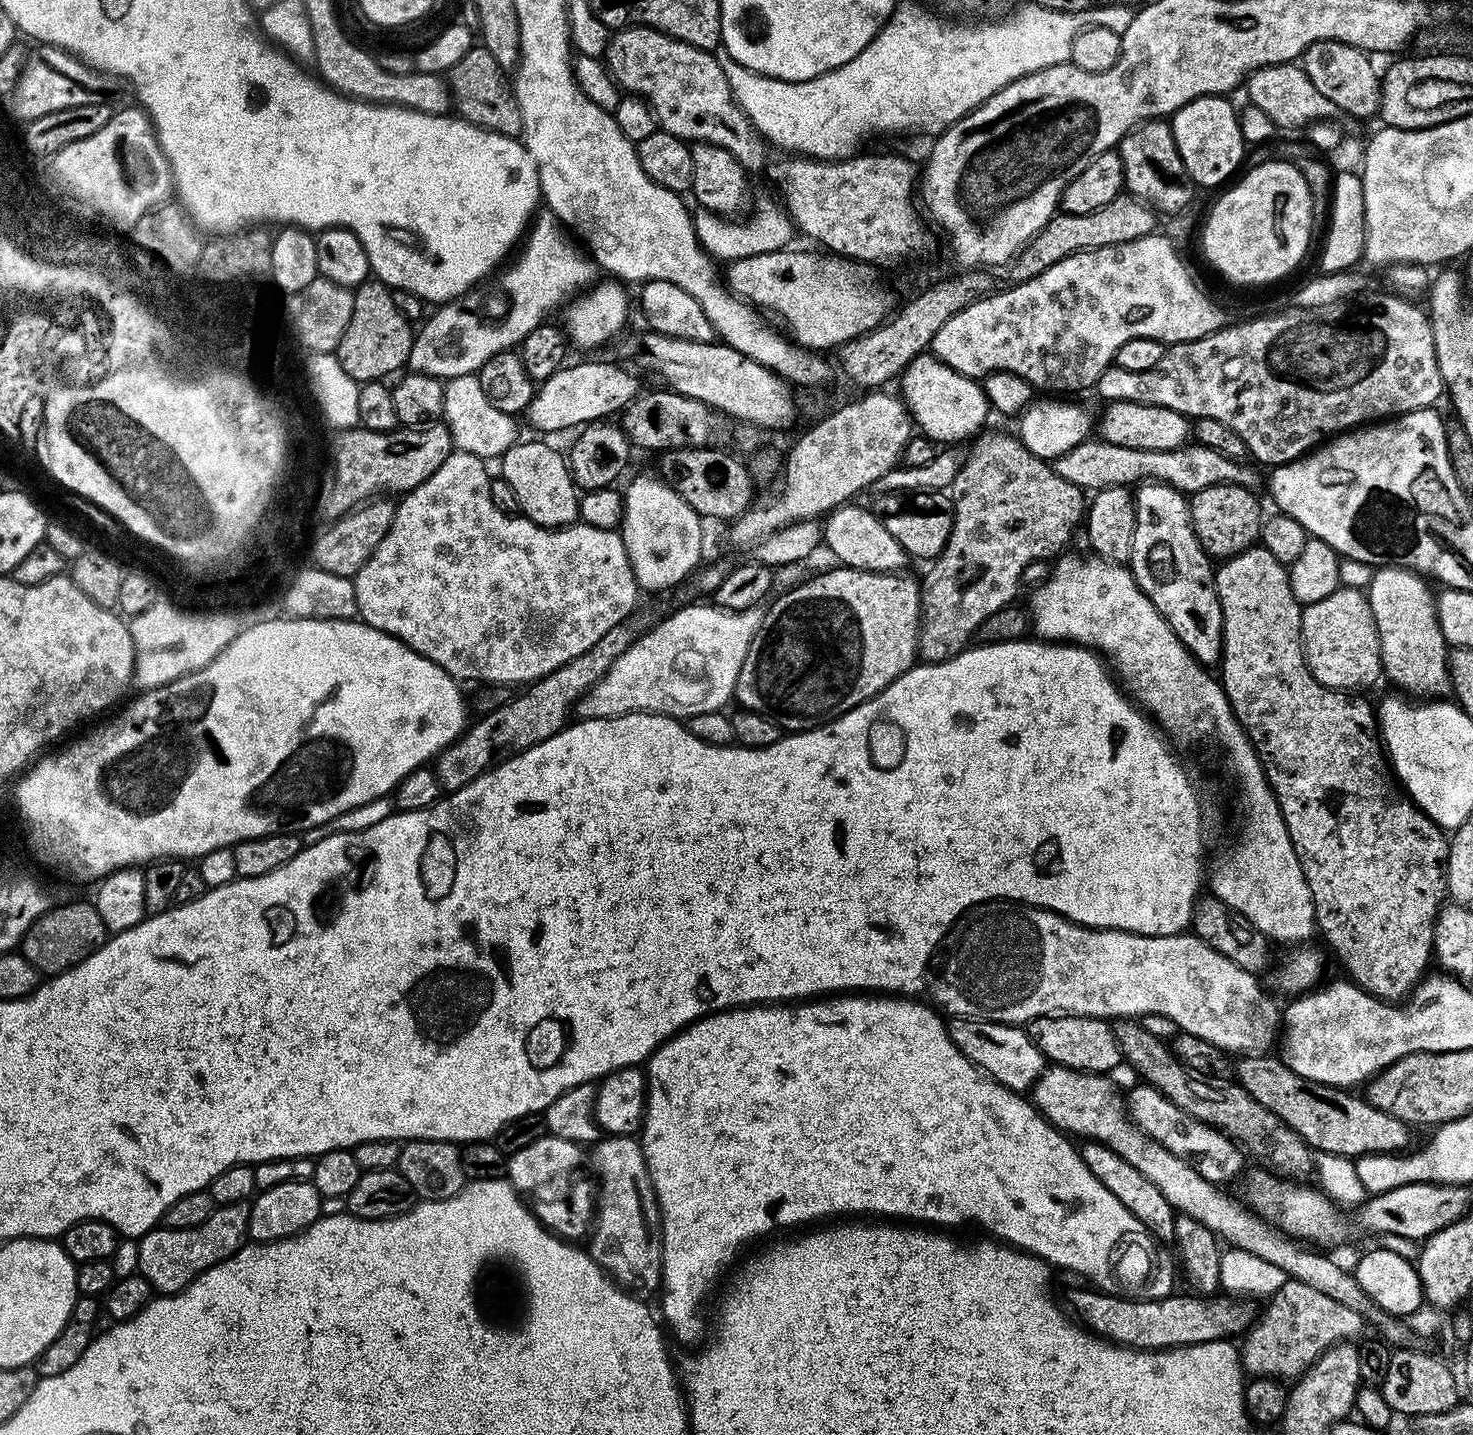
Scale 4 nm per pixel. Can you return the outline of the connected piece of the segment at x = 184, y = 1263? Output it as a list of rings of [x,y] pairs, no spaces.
[[[221,1204],[202,1226],[190,1226],[186,1230],[157,1226],[139,1237],[136,1264],[140,1268],[137,1269],[157,1293],[181,1292],[191,1280],[243,1248],[247,1240],[248,1204]]]

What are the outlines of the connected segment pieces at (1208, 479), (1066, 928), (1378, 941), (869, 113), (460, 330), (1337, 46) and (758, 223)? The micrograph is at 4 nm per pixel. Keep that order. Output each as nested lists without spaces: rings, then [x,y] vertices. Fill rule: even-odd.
[[[1087,438],[1060,457],[1051,461],[1056,473],[1066,482],[1095,494],[1101,488],[1134,486],[1139,482],[1159,482],[1176,488],[1179,492],[1191,494],[1206,490],[1206,486],[1219,484],[1240,484],[1255,489],[1256,472],[1247,468],[1247,463],[1232,460],[1218,450],[1208,449],[1202,444],[1189,442],[1178,449],[1142,450],[1118,446],[1101,438]]]
[[[988,900],[985,904],[978,904],[971,912],[964,913],[959,920],[952,926],[952,931],[946,937],[946,949],[948,953],[944,956],[944,980],[940,980],[932,988],[932,996],[935,1007],[941,1013],[947,1014],[949,1017],[968,1016],[971,1020],[992,1020],[994,1023],[1015,1024],[1017,1026],[1026,1026],[1030,1021],[1037,1020],[1043,1016],[1097,1016],[1099,1020],[1113,1022],[1115,1020],[1127,1020],[1129,1018],[1139,1018],[1144,1015],[1161,1015],[1165,1018],[1173,1019],[1177,1023],[1179,1031],[1189,1032],[1198,1038],[1206,1038],[1206,1042],[1214,1042],[1214,1046],[1223,1048],[1229,1054],[1264,1054],[1269,1051],[1268,1048],[1277,1043],[1278,1033],[1281,1031],[1281,1009],[1274,1001],[1268,997],[1268,992],[1259,984],[1257,977],[1253,973],[1242,970],[1242,966],[1234,966],[1234,962],[1230,962],[1230,958],[1226,958],[1222,954],[1218,954],[1218,950],[1214,950],[1210,946],[1206,946],[1206,942],[1202,942],[1195,934],[1181,934],[1178,936],[1143,936],[1142,934],[1134,934],[1133,932],[1119,932],[1118,930],[1110,930],[1109,928],[1083,928],[1081,924],[1070,922],[1065,916],[1059,916],[1056,912],[1047,912],[1045,908],[1030,908],[1021,906],[1011,900]]]
[[[1263,546],[1250,547],[1236,556],[1227,557],[1221,564],[1224,565],[1215,569],[1216,593],[1222,606],[1222,654],[1218,665],[1218,679],[1224,685],[1224,693],[1230,702],[1232,713],[1248,733],[1249,740],[1264,764],[1264,775],[1268,777],[1268,784],[1276,796],[1281,814],[1284,815],[1294,854],[1298,854],[1298,866],[1302,866],[1306,886],[1310,886],[1310,898],[1314,902],[1319,935],[1324,935],[1325,942],[1332,947],[1332,952],[1340,959],[1341,966],[1348,971],[1346,976],[1349,981],[1381,1002],[1403,1001],[1424,979],[1430,968],[1428,960],[1430,964],[1434,956],[1432,939],[1436,933],[1436,917],[1440,915],[1440,909],[1446,900],[1449,837],[1445,829],[1432,821],[1421,808],[1417,808],[1394,783],[1390,775],[1390,764],[1378,735],[1378,716],[1374,711],[1374,704],[1366,697],[1360,696],[1364,694],[1359,691],[1327,688],[1322,686],[1322,682],[1318,682],[1318,678],[1314,678],[1304,657],[1304,642],[1300,639],[1302,605],[1292,592],[1291,578],[1286,565],[1278,562],[1278,558],[1274,558],[1274,554],[1270,554],[1270,550]]]
[[[1028,2],[1013,16],[1004,14],[991,22],[980,22],[984,24],[951,24],[927,12],[920,4],[901,3],[862,54],[850,58],[846,66],[838,66],[838,70],[797,84],[742,67],[722,46],[715,49],[714,55],[718,66],[722,66],[722,74],[726,74],[726,82],[730,82],[732,96],[773,149],[811,156],[813,160],[843,160],[853,155],[859,149],[856,147],[875,132],[944,132],[1010,82],[1043,68],[1069,63],[1074,38],[1078,38],[1084,28],[1102,26],[1122,37],[1130,30],[1130,22],[1134,22],[1137,13],[1135,7],[1126,4],[1104,4],[1095,8],[1086,12],[1059,12]]]
[[[547,208],[539,209],[529,228],[526,232],[525,240],[519,249],[520,254],[508,264],[505,265],[502,269],[499,269],[496,273],[493,273],[488,279],[485,279],[479,282],[475,288],[470,289],[468,292],[464,293],[460,297],[456,297],[454,300],[447,301],[442,304],[440,307],[437,307],[434,311],[436,311],[433,315],[432,313],[421,323],[422,327],[417,329],[417,332],[413,335],[412,344],[410,348],[410,354],[408,355],[408,363],[407,369],[411,372],[426,374],[430,377],[438,377],[443,380],[449,380],[454,377],[460,376],[469,376],[477,373],[482,365],[485,364],[490,358],[494,356],[494,354],[498,354],[500,352],[509,351],[514,347],[517,347],[521,341],[524,340],[526,334],[530,334],[530,331],[534,330],[536,326],[543,323],[549,316],[547,316],[554,308],[558,307],[559,309],[564,303],[571,301],[574,297],[579,295],[579,292],[585,291],[589,289],[592,284],[597,281],[598,276],[596,276],[596,272],[598,273],[598,266],[591,257],[587,255],[580,256],[581,249],[577,244],[577,241],[566,233],[566,230],[563,224],[560,223],[560,220],[557,216]]]
[[[1319,40],[1305,50],[1302,67],[1306,78],[1314,82],[1318,94],[1336,107],[1337,113],[1345,112],[1356,120],[1368,120],[1380,111],[1381,73],[1372,65],[1373,57],[1346,42]]]
[[[764,200],[760,204],[760,213],[757,216],[751,216],[735,220],[716,216],[713,212],[697,211],[694,216],[696,236],[705,250],[720,262],[750,258],[754,254],[778,252],[791,245],[788,243],[791,242],[792,236],[794,237],[794,225],[779,203],[773,202],[771,204],[770,201]],[[748,218],[749,220],[744,220]]]

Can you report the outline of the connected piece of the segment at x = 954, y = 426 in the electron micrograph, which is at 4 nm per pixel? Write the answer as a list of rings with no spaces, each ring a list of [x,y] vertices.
[[[934,355],[915,356],[904,367],[899,384],[899,395],[915,427],[937,445],[956,446],[961,443],[959,440],[971,441],[987,425],[984,423],[990,405],[983,387],[973,377],[958,374],[958,370],[946,366]]]

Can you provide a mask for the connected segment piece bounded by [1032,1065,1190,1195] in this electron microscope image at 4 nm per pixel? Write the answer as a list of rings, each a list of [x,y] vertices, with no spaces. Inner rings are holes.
[[[1051,1065],[1045,1069],[1043,1075],[1037,1080],[1037,1084],[1032,1089],[1032,1101],[1040,1112],[1062,1132],[1075,1136],[1078,1134],[1081,1139],[1108,1145],[1119,1157],[1126,1159],[1130,1166],[1144,1178],[1147,1178],[1161,1191],[1166,1192],[1188,1192],[1188,1167],[1190,1164],[1177,1155],[1170,1154],[1164,1146],[1150,1139],[1144,1131],[1136,1126],[1127,1113],[1127,1107],[1123,1095],[1119,1094],[1112,1078],[1105,1073],[1086,1072],[1070,1070],[1068,1067]]]

